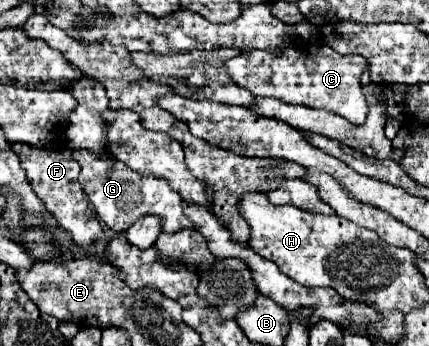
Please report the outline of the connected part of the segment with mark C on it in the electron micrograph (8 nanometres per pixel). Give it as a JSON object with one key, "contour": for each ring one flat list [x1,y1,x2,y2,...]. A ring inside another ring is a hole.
{"contour":[[305,44,305,46,289,46,285,48,279,56,271,56,271,52,263,50,263,52,241,52,239,56,227,60,227,74,231,76,231,80,243,88,247,88,249,92,253,92,255,96,263,96,263,98,277,98,283,100,287,104,301,104,301,106,309,106,309,108,321,108,321,110,331,110,343,118,347,118,353,124,363,124,367,114,369,114,369,104,365,100,363,88,359,84,359,76,365,68,365,58,357,56,357,54,339,54,333,48,319,44]]}

